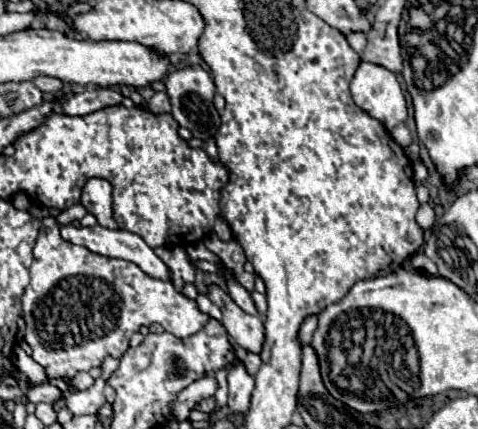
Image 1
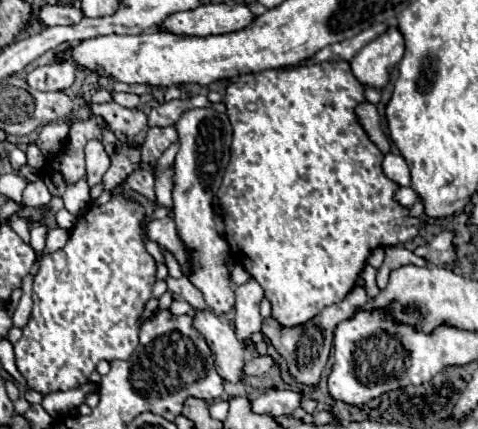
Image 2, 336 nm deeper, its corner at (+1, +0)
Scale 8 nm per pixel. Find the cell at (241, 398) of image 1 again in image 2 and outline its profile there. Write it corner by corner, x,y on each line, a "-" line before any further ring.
250,278
248,282
234,286
234,296
236,296
236,336
244,342
254,332
260,332
262,316
258,304
264,298
264,290
254,278

